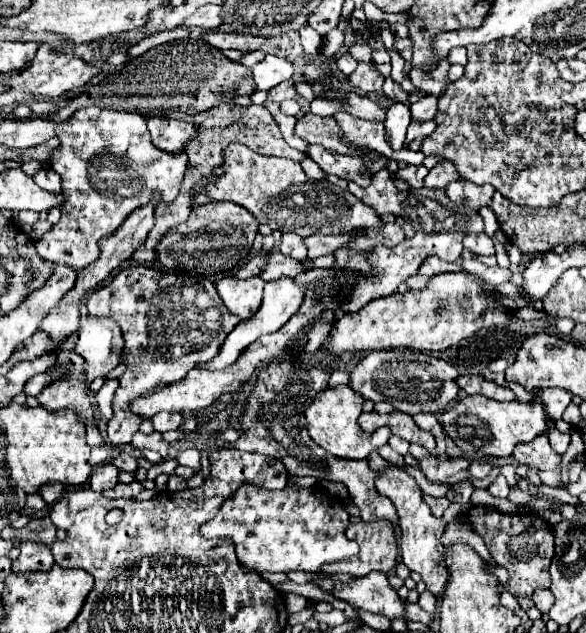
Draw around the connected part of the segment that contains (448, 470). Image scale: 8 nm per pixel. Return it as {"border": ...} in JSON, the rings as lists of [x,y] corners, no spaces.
{"border":[[[411,445],[409,453],[417,459],[419,469],[427,477],[427,481],[443,485],[447,483],[449,477],[457,475],[459,471],[469,471],[469,461],[467,459],[447,459],[447,461],[437,461],[425,447],[421,445]]]}

